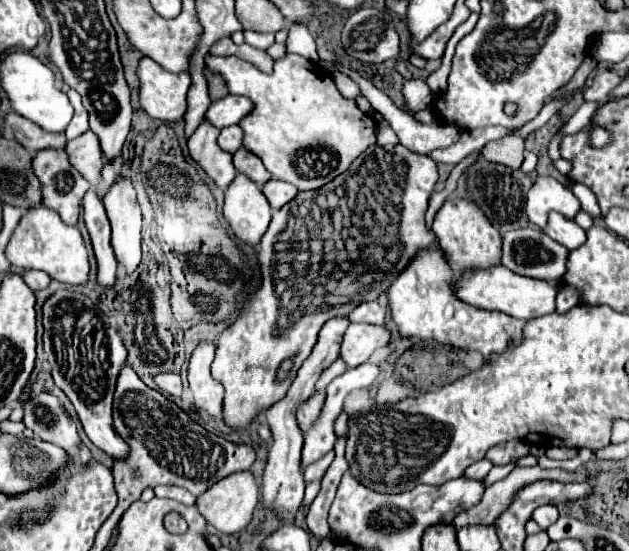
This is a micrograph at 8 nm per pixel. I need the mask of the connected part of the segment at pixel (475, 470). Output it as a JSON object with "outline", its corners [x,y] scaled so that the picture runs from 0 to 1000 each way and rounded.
{"outline":[[[763,835],[763,838],[757,838],[757,842],[747,842],[747,846],[738,853],[738,864],[734,864],[734,868],[744,868],[744,871],[766,871],[766,868],[776,860],[779,849],[782,849],[782,838]]]}

